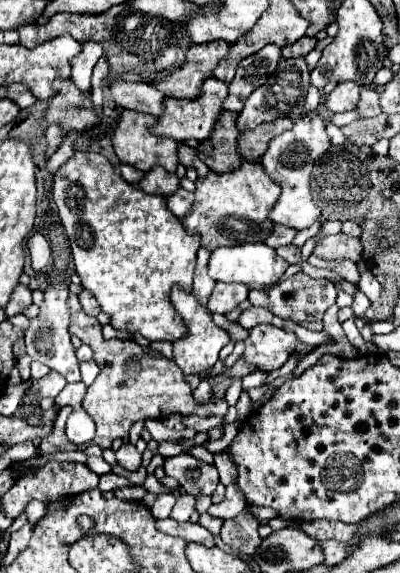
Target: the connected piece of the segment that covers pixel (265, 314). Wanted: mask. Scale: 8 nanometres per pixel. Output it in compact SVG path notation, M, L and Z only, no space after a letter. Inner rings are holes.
M250 307L250 309L242 311L242 315L238 317L238 323L244 329L252 329L254 325L260 325L260 323L268 323L268 325L274 325L274 327L282 327L284 325L284 319L272 315L270 311L262 309L262 307Z

